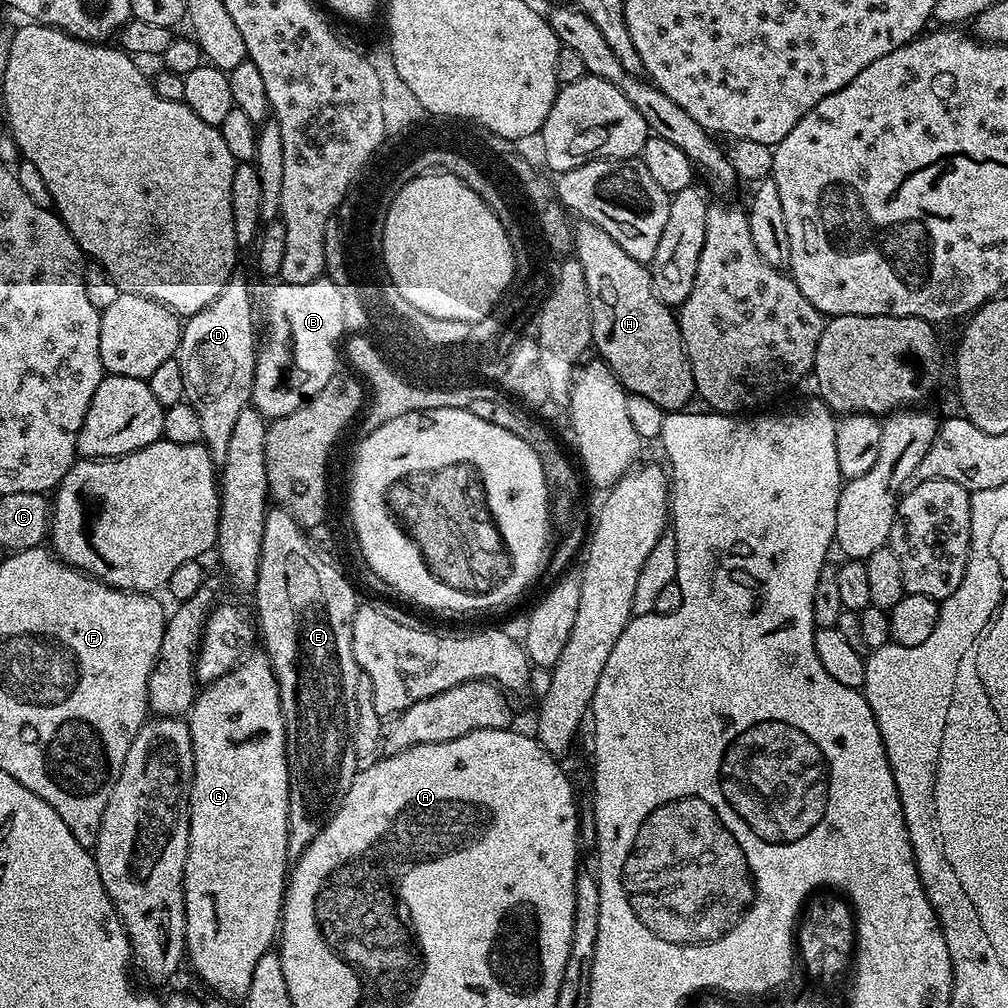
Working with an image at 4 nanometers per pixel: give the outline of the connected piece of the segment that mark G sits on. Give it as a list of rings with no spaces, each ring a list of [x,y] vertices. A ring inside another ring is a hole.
[[[256,650],[251,654],[245,655],[244,659],[230,669],[222,678],[211,681],[207,685],[208,688],[199,693],[196,701],[192,704],[192,711],[187,713],[186,723],[190,730],[190,738],[192,739],[192,749],[194,750],[194,774],[192,775],[192,789],[190,790],[190,810],[188,817],[190,818],[190,838],[188,839],[188,853],[186,854],[186,870],[184,871],[184,909],[186,910],[186,938],[184,939],[184,947],[186,949],[187,963],[192,963],[193,968],[202,979],[208,983],[208,988],[219,999],[225,1002],[237,1000],[243,1001],[247,997],[250,990],[250,980],[254,978],[254,966],[258,966],[258,958],[262,958],[262,954],[266,954],[277,943],[278,933],[280,930],[280,918],[284,910],[284,890],[288,883],[290,875],[290,857],[288,854],[288,807],[290,806],[290,782],[288,781],[288,736],[284,733],[284,715],[282,714],[282,706],[280,705],[280,687],[276,681],[276,676],[272,672],[272,664],[268,661],[267,655],[263,651]]]

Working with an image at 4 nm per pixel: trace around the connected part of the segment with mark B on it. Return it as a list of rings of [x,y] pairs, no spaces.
[[[321,278],[314,282],[301,284],[285,284],[276,282],[268,292],[268,305],[264,308],[262,324],[268,329],[263,329],[262,339],[258,344],[256,353],[256,377],[252,387],[251,407],[257,408],[266,418],[285,416],[304,401],[309,400],[330,378],[338,371],[339,362],[342,360],[342,341],[345,339],[344,314],[345,289],[335,284],[333,280]]]

